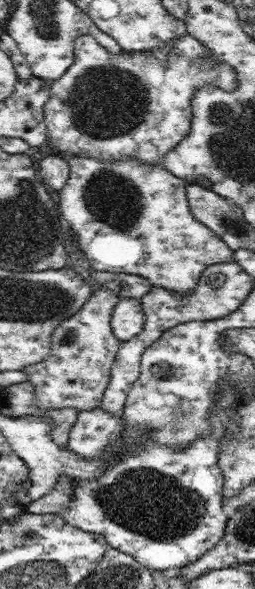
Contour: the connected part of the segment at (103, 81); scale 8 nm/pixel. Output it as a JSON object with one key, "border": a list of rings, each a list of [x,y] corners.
{"border":[[[189,33],[183,34],[181,38],[175,38],[172,42],[169,42],[167,46],[163,46],[163,48],[151,48],[151,50],[141,50],[141,52],[123,52],[122,49],[120,49],[119,52],[109,52],[109,50],[101,46],[91,35],[81,35],[79,38],[76,38],[74,42],[73,64],[69,66],[65,74],[61,77],[62,78],[58,80],[50,81],[49,100],[45,102],[44,106],[44,121],[47,125],[47,144],[51,150],[53,150],[55,154],[70,152],[74,154],[74,156],[93,157],[105,161],[118,161],[123,157],[135,157],[139,159],[141,163],[147,163],[147,165],[154,165],[155,163],[163,165],[163,157],[187,136],[192,123],[191,101],[194,92],[199,87],[213,84],[227,92],[231,92],[235,90],[239,84],[236,72],[228,64],[220,62],[220,59],[210,58],[210,50]]]}

